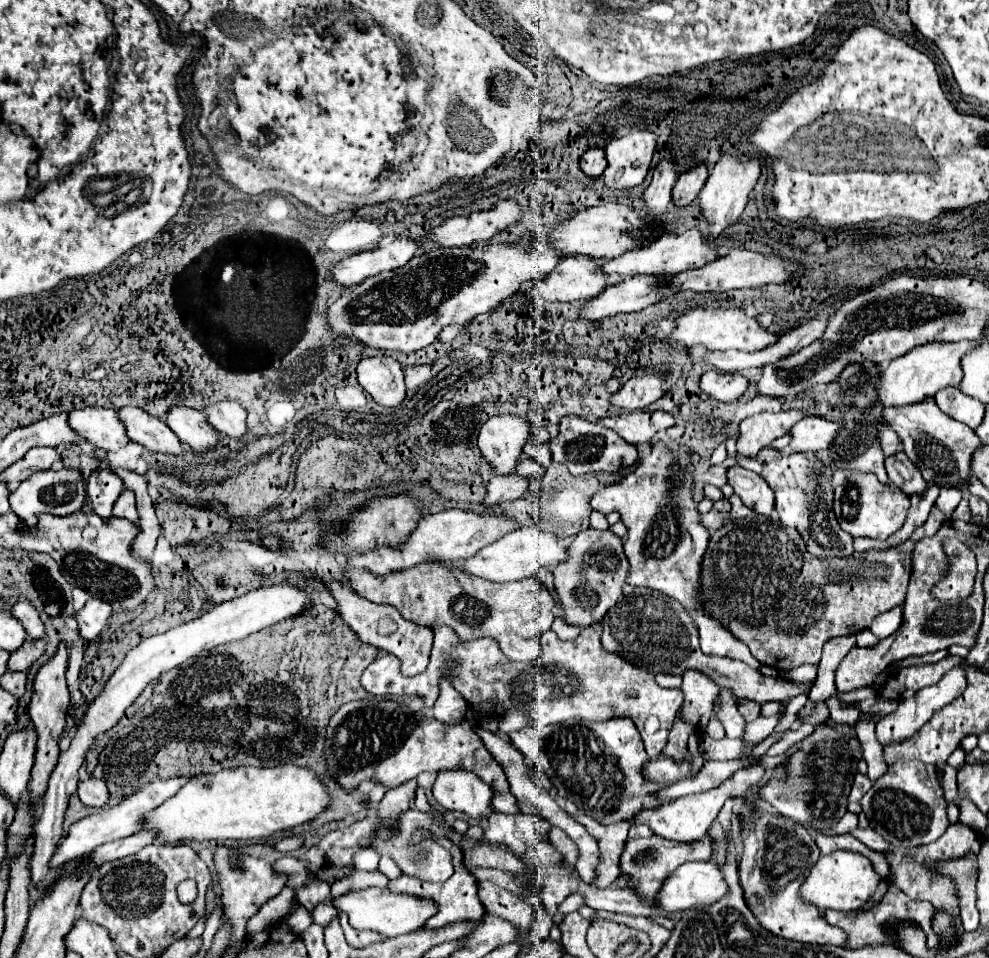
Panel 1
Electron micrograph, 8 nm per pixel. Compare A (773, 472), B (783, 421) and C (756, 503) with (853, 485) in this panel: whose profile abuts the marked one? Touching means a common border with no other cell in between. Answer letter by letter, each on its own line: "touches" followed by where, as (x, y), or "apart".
A: touches (837, 518)
B: apart
C: apart

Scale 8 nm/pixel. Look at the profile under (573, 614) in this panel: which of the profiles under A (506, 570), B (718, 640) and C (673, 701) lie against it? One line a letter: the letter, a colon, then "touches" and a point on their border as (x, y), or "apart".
A: touches (566, 559)
B: touches (627, 560)
C: touches (591, 624)

